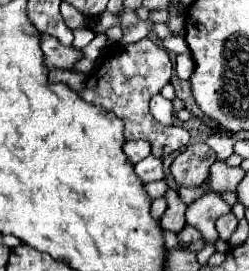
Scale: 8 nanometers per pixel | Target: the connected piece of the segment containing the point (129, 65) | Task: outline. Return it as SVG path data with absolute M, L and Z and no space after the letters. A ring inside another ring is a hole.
M141 39L139 43L127 45L115 53L109 53L85 81L85 89L77 95L91 103L105 107L117 115L125 125L125 139L147 139L153 145L155 157L171 155L189 143L189 133L181 127L167 127L155 121L149 111L149 99L157 95L171 81L171 61L163 47L157 47L151 39Z

